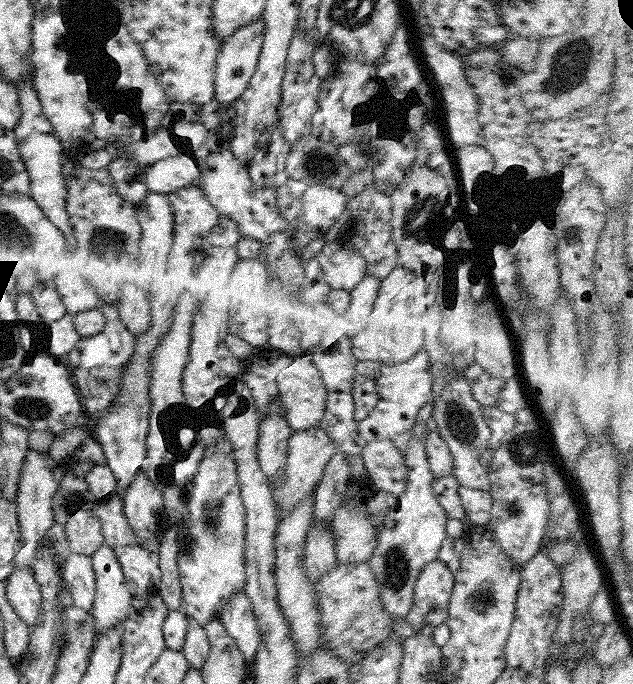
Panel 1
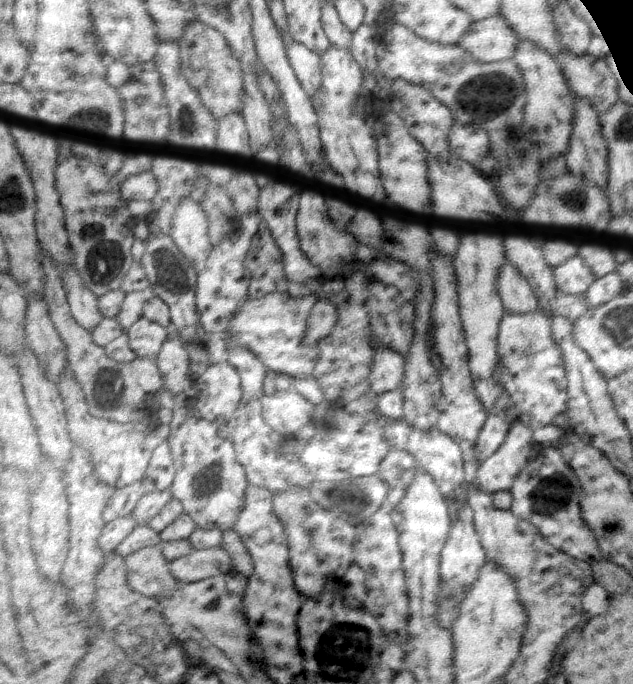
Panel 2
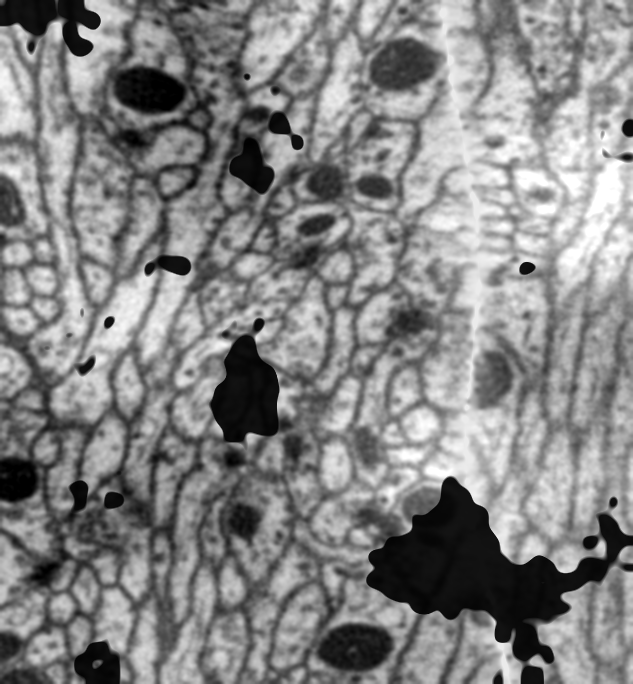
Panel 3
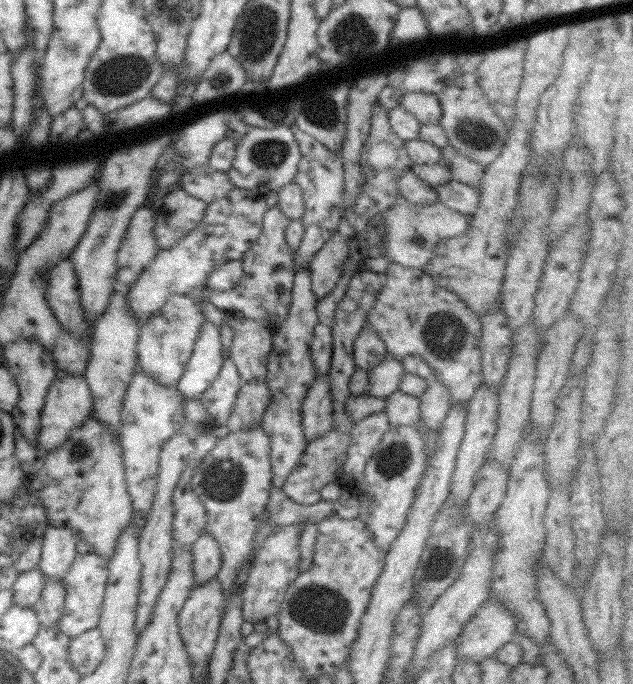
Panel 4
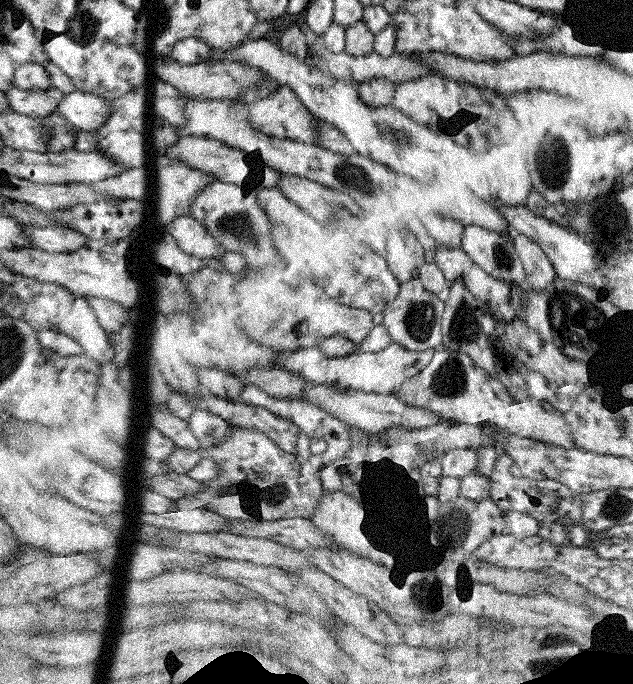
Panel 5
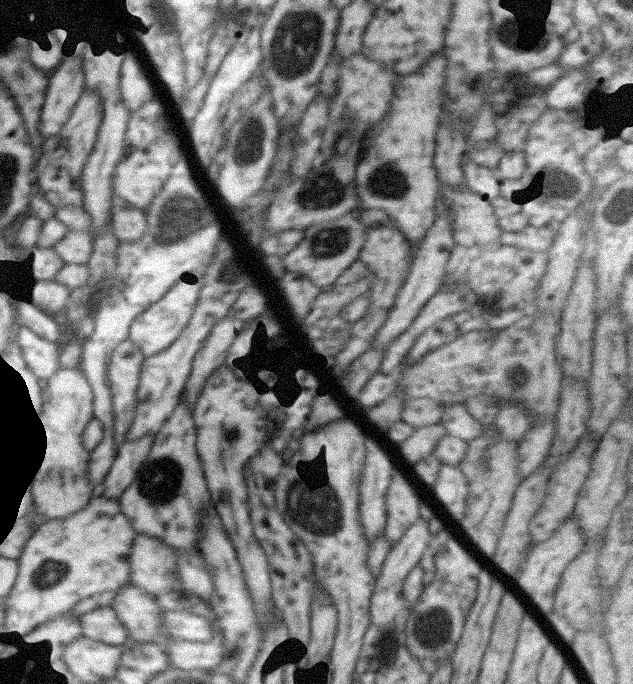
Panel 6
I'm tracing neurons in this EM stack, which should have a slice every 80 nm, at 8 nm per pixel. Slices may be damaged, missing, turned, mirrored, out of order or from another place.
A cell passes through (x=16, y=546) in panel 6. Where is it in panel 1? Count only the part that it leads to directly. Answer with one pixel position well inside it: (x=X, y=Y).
(x=84, y=534)

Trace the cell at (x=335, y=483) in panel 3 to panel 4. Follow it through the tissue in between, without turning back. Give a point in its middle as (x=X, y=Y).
(x=316, y=409)

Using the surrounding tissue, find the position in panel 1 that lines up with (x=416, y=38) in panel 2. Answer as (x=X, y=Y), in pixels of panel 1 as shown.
(x=125, y=570)

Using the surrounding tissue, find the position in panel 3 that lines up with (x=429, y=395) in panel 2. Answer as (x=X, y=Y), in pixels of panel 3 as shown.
(x=223, y=243)

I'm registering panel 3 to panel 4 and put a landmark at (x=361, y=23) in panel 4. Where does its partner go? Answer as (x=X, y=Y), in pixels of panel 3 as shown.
(x=411, y=51)

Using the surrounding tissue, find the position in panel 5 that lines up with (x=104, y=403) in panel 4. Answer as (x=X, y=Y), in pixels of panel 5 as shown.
(x=169, y=144)

